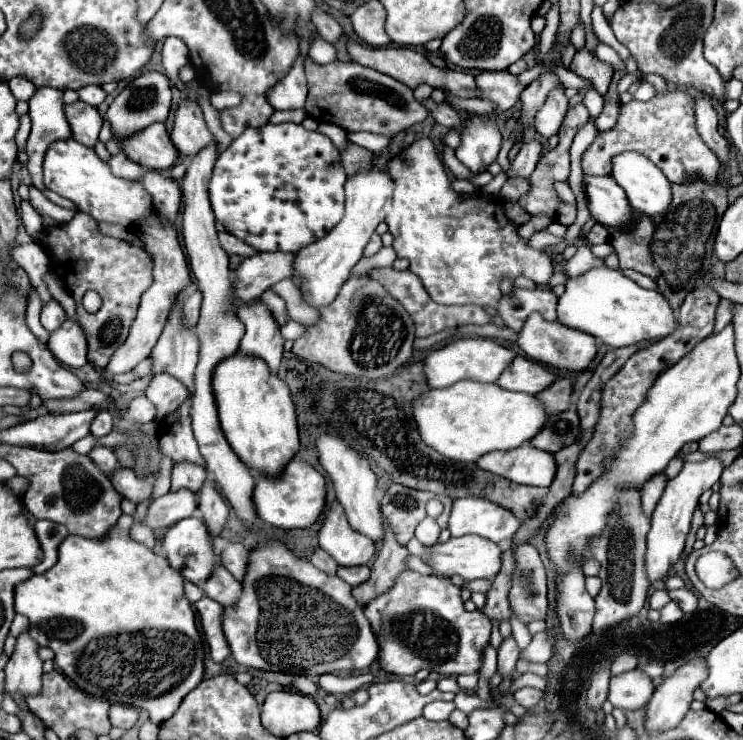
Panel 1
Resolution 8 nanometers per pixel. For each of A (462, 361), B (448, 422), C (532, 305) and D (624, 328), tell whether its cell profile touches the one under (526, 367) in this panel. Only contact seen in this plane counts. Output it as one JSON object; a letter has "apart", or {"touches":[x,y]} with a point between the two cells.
{"A":{"touches":[507,368]},"B":{"touches":[515,390]},"C":"apart","D":"apart"}

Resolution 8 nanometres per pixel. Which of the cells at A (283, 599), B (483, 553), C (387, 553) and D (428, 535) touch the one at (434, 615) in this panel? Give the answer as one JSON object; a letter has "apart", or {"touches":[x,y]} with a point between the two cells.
{"A":{"touches":[372,632]},"B":{"touches":[442,575]},"C":{"touches":[386,590]},"D":"apart"}

